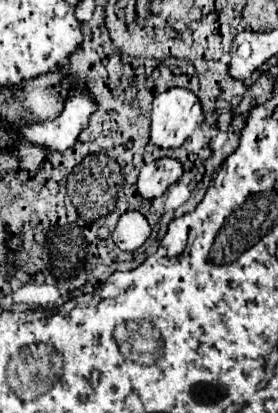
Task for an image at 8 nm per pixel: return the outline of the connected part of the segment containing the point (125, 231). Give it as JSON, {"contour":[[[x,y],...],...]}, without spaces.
{"contour":[[[127,210],[121,218],[119,224],[113,232],[113,242],[121,248],[121,250],[137,250],[151,234],[151,226],[147,222],[147,218],[137,212],[137,210]]]}

